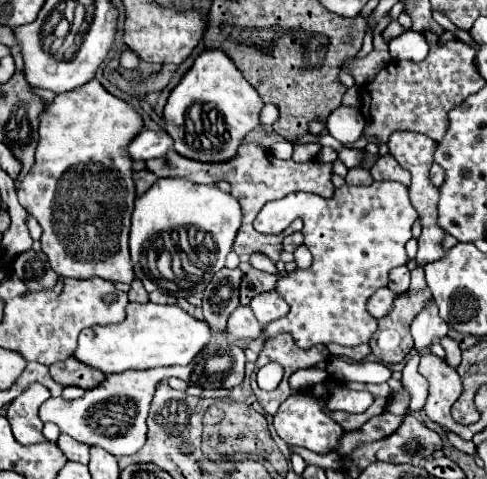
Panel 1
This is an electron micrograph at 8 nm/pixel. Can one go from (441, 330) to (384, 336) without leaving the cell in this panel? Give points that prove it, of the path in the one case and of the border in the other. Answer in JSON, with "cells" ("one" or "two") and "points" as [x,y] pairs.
{"cells":"two","points":[[414,348],[413,336],[410,332],[411,323],[426,307],[426,304],[432,300]]}

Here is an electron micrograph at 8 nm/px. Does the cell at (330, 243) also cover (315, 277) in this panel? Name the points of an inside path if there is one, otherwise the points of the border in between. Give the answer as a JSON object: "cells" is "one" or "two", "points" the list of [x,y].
{"cells":"one","points":[[339,248]]}

